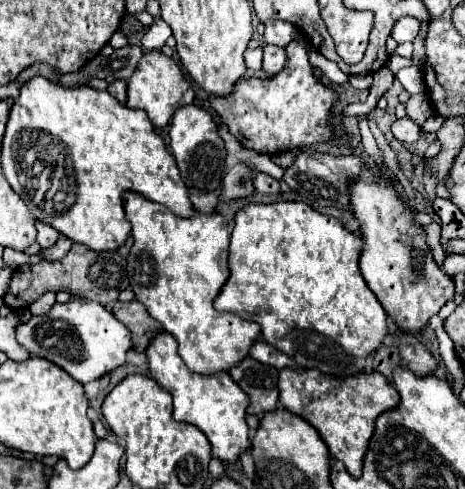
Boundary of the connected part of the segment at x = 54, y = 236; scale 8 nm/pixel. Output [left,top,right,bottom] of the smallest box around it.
[36,222,58,248]

